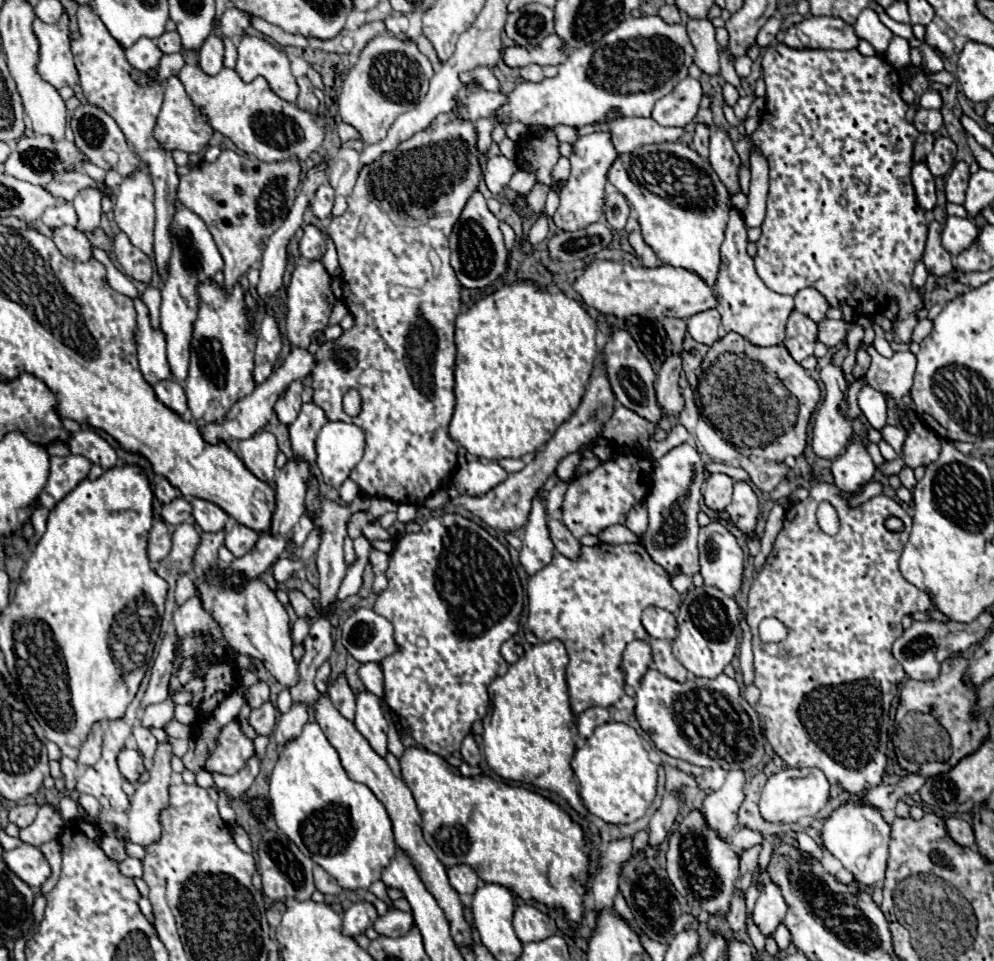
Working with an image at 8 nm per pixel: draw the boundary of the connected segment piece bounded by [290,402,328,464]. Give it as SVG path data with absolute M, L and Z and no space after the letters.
M314 402L302 404L302 410L298 414L298 418L290 424L290 442L292 442L292 452L304 460L308 460L310 464L314 464L316 460L316 452L314 452L314 440L320 432L320 428L326 424L326 416L324 410L320 406L316 406Z

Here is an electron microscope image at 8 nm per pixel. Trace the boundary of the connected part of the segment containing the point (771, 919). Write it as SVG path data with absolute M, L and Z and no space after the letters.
M766 882L764 890L758 896L756 908L754 908L754 922L760 928L760 932L764 936L770 936L776 930L776 926L784 920L786 910L788 906L784 902L780 888L772 882Z

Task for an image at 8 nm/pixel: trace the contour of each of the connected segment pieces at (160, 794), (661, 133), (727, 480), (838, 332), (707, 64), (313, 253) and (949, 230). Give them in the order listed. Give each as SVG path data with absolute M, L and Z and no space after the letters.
M158 742L156 748L156 756L152 758L152 768L150 768L150 780L140 784L136 788L136 794L132 796L132 804L130 804L130 812L128 812L128 836L132 842L148 846L152 842L156 842L160 838L160 810L164 810L168 806L168 786L170 786L170 760L172 760L172 744L168 742Z
M632 116L632 118L618 118L612 124L588 124L584 128L578 128L578 132L580 136L592 132L610 132L616 150L622 154L622 152L632 152L634 148L644 144L676 142L684 134L684 128L660 126L652 118Z
M710 474L704 484L704 502L714 512L724 512L732 500L734 480L726 474Z
M822 320L818 322L818 340L824 342L828 348L832 346L838 346L846 340L846 334L850 330L852 322L846 322L846 320Z
M690 18L688 24L688 36L690 36L690 42L696 50L694 54L694 64L706 72L706 74L718 74L720 72L720 66L718 66L718 42L716 42L716 36L714 36L714 26L710 20L696 20L696 18Z
M312 224L304 228L304 238L300 240L300 254L308 260L320 260L326 252L326 242L320 234L320 230Z
M950 216L942 230L942 244L952 254L958 256L960 252L968 250L978 236L978 226L968 218Z

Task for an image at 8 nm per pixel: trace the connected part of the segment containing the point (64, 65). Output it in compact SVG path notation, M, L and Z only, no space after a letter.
M64 12L54 24L46 24L40 18L34 18L32 30L40 44L40 56L36 72L42 80L52 84L56 90L62 86L74 86L78 82L78 72L70 52L70 20Z

